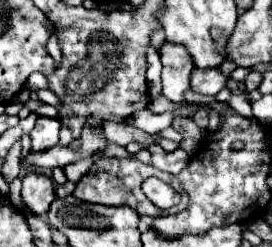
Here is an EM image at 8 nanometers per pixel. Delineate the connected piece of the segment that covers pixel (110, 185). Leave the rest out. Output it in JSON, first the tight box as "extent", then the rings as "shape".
{"extent":[74,157,168,217],"shape":[[[100,157],[90,171],[76,183],[74,189],[74,197],[88,201],[88,203],[100,203],[100,205],[126,205],[132,207],[134,211],[138,211],[138,215],[152,215],[152,217],[164,217],[168,215],[166,211],[158,209],[156,205],[152,205],[146,195],[142,193],[140,185],[146,177],[154,175],[154,167],[146,165],[142,161],[138,161],[136,157],[126,157],[126,159],[116,159],[116,157]]]}

